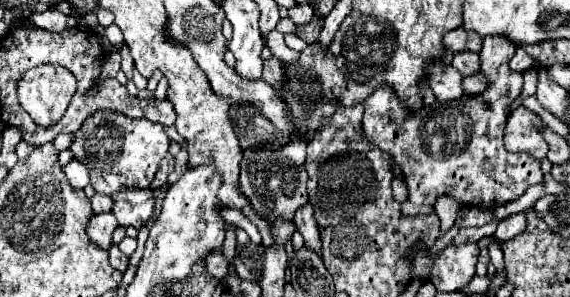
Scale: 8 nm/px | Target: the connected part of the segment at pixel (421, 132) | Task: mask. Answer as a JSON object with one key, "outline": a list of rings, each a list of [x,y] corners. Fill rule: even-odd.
{"outline":[[[486,37],[482,41],[480,49],[480,73],[488,79],[488,89],[478,95],[464,95],[458,101],[434,101],[434,105],[422,105],[418,113],[406,113],[402,109],[402,101],[398,101],[398,95],[394,93],[392,85],[380,85],[370,97],[364,101],[364,119],[362,119],[362,133],[366,139],[370,139],[374,145],[378,145],[382,151],[388,151],[390,157],[398,163],[402,169],[404,181],[408,185],[408,201],[410,203],[424,203],[430,201],[430,205],[442,197],[450,195],[465,207],[479,207],[494,209],[507,202],[512,202],[522,196],[526,189],[542,179],[540,161],[530,157],[530,153],[510,153],[504,147],[504,125],[510,113],[510,105],[522,95],[522,73],[514,73],[508,67],[510,53],[514,53],[514,45],[506,37]],[[480,119],[486,119],[486,131],[480,135],[476,131],[476,123]]]}

